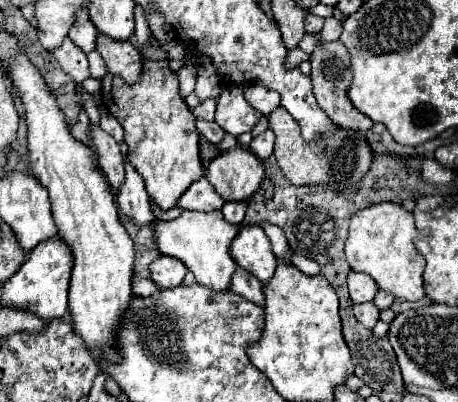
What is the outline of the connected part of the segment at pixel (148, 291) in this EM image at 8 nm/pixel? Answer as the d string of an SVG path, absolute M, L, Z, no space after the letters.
M133 276L133 292L137 294L137 296L151 296L153 292L157 290L157 284L153 282L153 280L137 280L137 276Z

